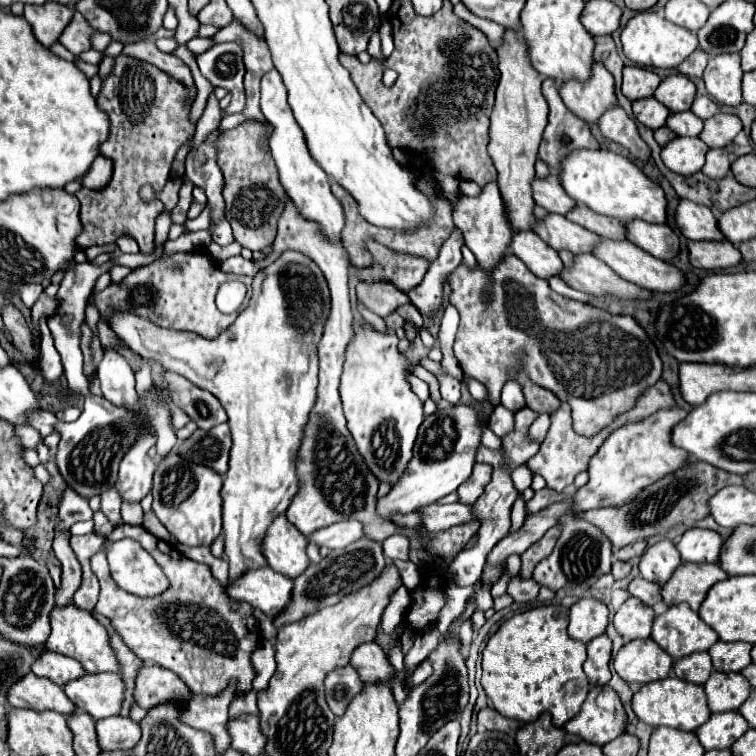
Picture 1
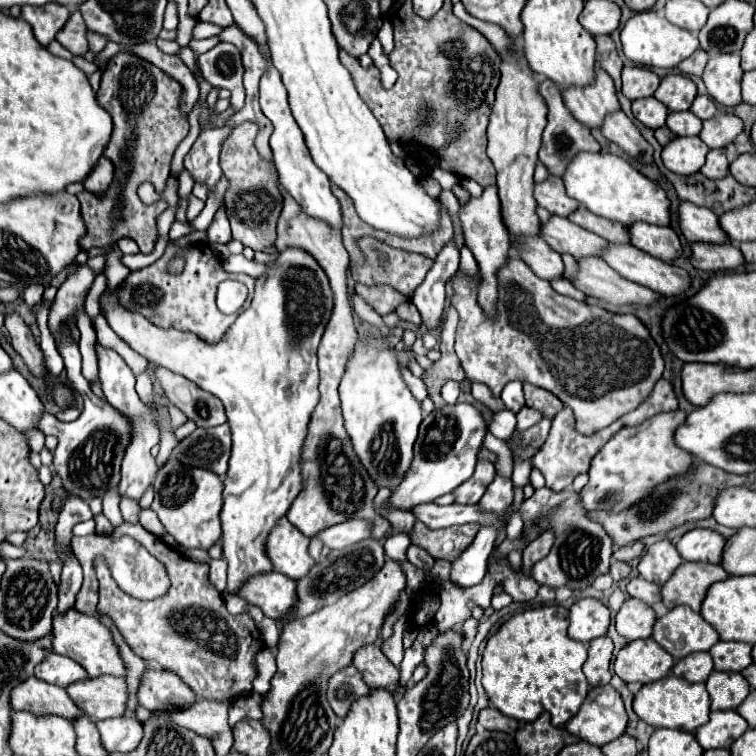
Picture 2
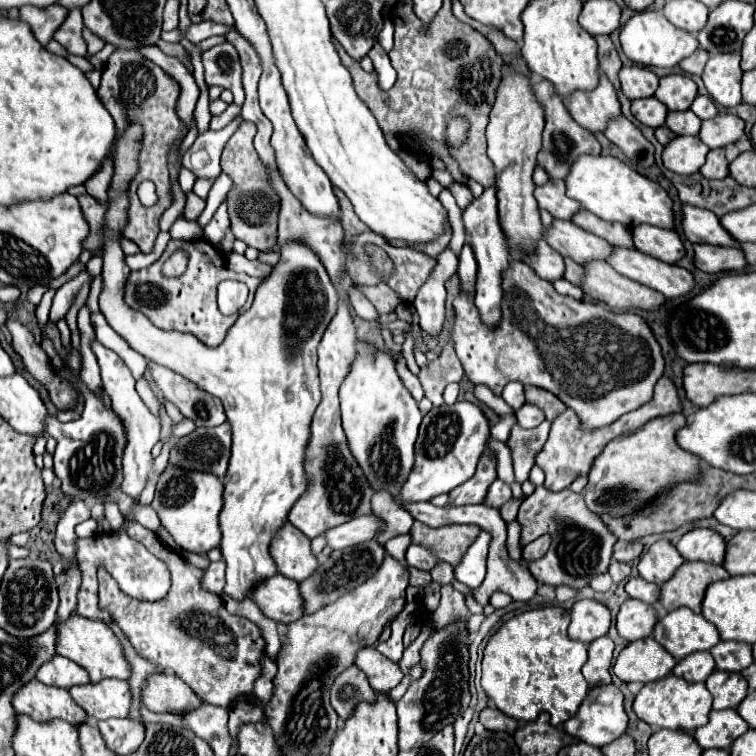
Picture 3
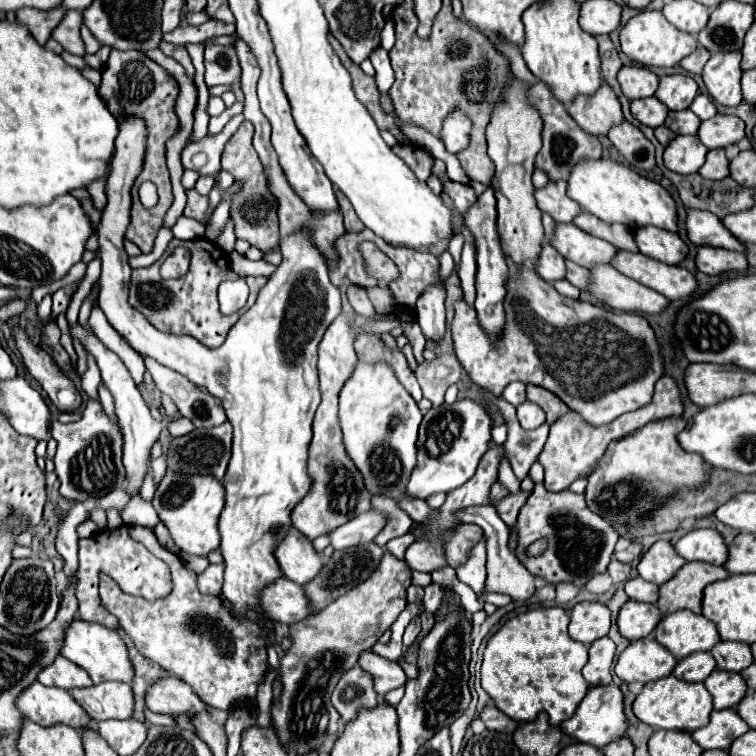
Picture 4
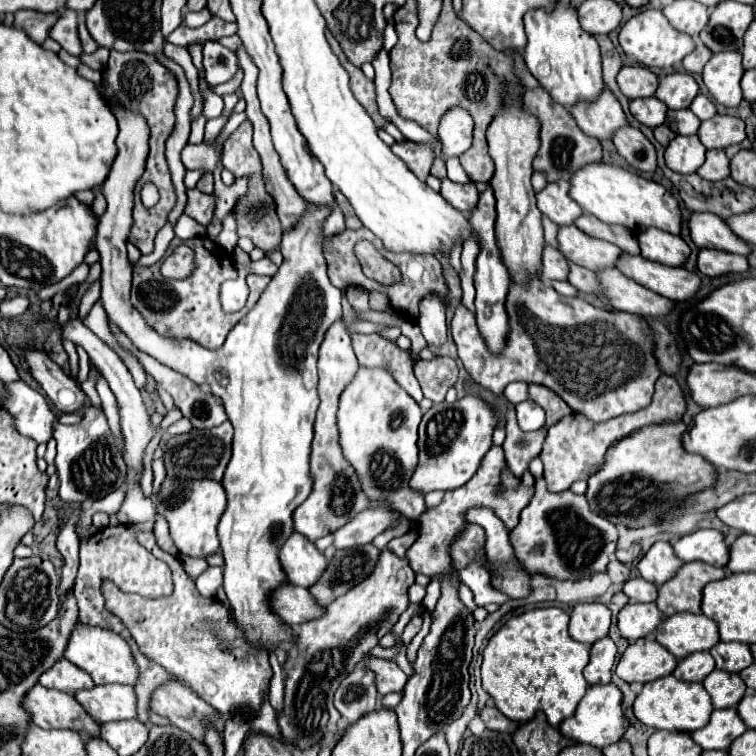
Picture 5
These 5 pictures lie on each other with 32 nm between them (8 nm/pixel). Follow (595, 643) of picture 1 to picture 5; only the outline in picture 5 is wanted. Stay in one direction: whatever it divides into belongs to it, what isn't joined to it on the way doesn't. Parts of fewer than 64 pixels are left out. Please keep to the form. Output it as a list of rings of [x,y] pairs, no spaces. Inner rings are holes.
[[[606,636],[592,644],[590,662],[584,668],[584,678],[588,684],[608,684],[610,672],[616,660],[616,644]]]

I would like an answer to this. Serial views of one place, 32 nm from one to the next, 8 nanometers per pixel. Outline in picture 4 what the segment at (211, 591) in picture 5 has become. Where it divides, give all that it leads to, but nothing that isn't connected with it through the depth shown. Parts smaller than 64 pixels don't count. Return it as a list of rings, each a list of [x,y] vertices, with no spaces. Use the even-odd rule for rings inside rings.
[[[210,564],[210,568],[206,568],[198,578],[198,586],[206,594],[218,596],[222,592],[222,584],[224,584],[224,564]]]

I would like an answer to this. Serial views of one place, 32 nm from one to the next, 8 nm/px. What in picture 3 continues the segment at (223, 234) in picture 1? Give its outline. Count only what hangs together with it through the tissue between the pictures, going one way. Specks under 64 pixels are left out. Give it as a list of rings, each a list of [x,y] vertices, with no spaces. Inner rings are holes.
[[[222,202],[220,208],[216,210],[214,218],[210,220],[210,224],[204,228],[204,236],[210,244],[220,244],[220,240],[224,240],[228,230],[230,230],[230,220],[228,220],[228,212],[226,212],[226,202]]]

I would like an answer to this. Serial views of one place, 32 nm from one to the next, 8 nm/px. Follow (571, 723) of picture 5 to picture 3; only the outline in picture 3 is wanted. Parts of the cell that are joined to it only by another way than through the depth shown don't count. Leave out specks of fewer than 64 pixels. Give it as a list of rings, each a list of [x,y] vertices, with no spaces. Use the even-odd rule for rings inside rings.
[[[610,684],[610,706],[598,700],[600,694],[600,686],[590,688],[576,716],[564,722],[564,730],[570,736],[576,736],[596,748],[602,748],[616,740],[620,734],[626,732],[628,726],[628,716],[622,704],[622,692],[614,684]]]

